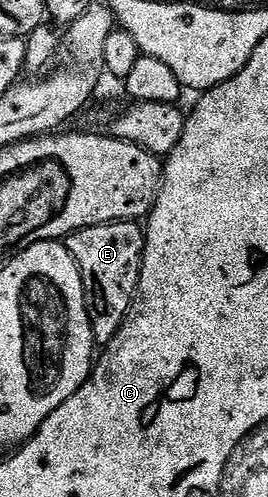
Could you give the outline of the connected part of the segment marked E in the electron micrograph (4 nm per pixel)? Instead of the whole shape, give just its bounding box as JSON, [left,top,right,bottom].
[65,221,146,345]

